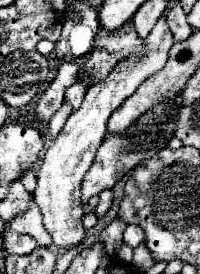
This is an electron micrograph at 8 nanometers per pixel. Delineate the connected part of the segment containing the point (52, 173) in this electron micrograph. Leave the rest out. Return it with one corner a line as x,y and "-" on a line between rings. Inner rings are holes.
161,18
151,30
151,34
145,38
145,48
139,54
129,54
111,70
105,80
95,82
87,90
83,104
75,112
71,112
63,130
53,140
51,148
45,152
45,158
37,170
37,190
33,192
33,196
37,206
41,208
45,230
53,236
55,246
71,250
85,240
87,232
83,226
85,210
81,204
81,182
93,164
101,140
105,138
107,120
139,88
139,84
143,84
149,76
153,76
165,66
167,54
173,44
173,34
169,34
169,26
165,24
165,18

